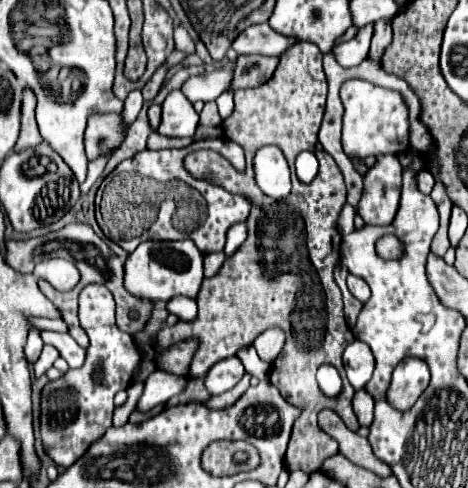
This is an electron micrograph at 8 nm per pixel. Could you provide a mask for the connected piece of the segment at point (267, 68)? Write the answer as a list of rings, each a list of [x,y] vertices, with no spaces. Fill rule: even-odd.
[[[238,56],[236,68],[234,68],[234,86],[238,88],[256,88],[262,82],[266,82],[278,66],[278,58],[266,58],[266,56]]]

